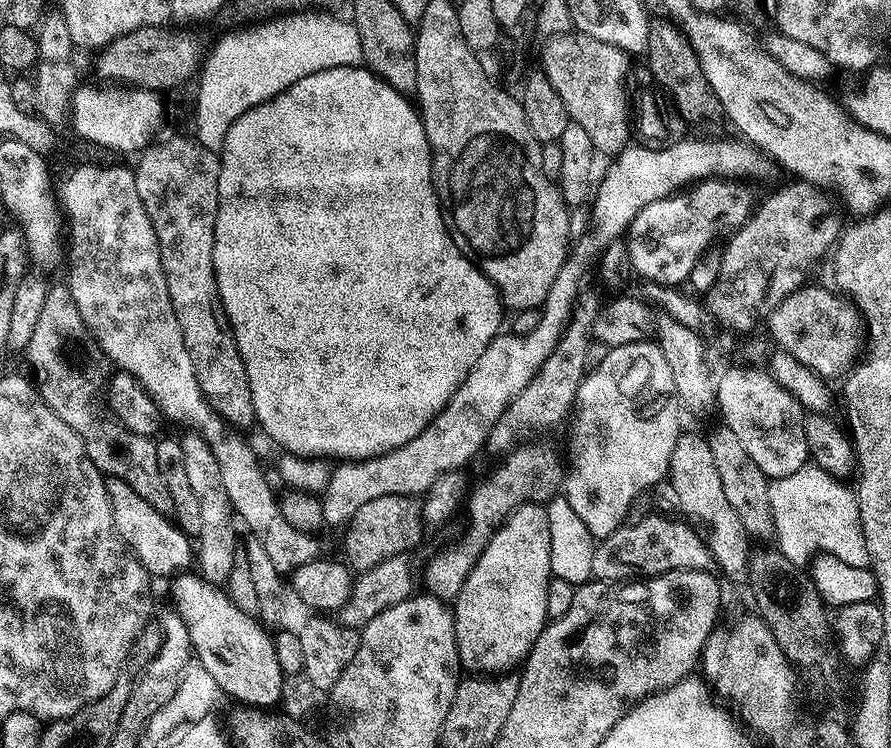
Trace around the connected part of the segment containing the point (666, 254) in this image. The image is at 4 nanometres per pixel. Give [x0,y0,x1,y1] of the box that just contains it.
[626,178,754,285]

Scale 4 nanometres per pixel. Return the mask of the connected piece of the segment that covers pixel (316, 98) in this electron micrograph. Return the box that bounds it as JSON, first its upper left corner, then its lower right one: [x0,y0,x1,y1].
[214,66,506,462]

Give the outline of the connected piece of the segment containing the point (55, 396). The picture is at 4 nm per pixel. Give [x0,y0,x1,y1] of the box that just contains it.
[26,283,175,517]

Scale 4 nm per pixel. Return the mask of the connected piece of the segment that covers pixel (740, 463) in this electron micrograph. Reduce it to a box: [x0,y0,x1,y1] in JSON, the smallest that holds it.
[706,426,774,537]

